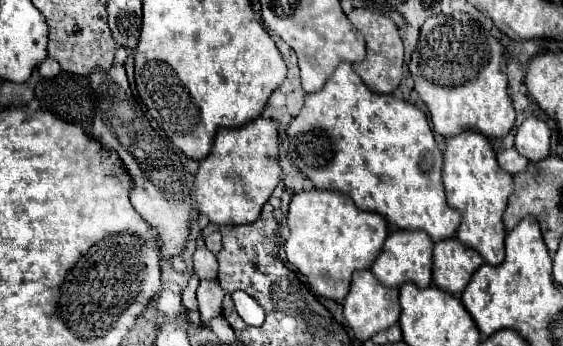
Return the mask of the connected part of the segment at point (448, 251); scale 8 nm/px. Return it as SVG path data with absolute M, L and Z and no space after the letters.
M456 238L434 244L432 260L432 282L436 288L448 294L460 294L470 282L472 274L484 264L476 250L460 244Z

